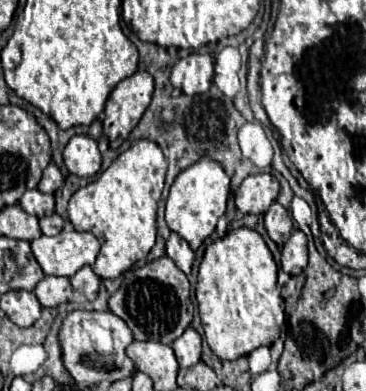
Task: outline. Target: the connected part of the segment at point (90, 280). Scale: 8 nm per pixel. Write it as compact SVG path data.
M83 266L81 270L77 270L71 276L71 286L75 290L81 290L87 296L87 300L95 300L97 298L99 282L101 282L101 278L91 270L91 266Z

